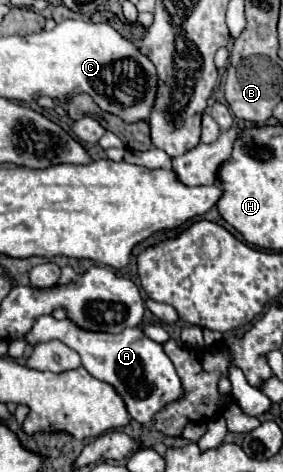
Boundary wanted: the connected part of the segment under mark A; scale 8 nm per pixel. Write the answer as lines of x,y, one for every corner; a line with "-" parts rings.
48,315
48,317
40,317
40,321
36,321
32,331
26,335
26,341
30,345
36,345
40,341
52,341
52,339
58,339
66,343
68,347
72,347
80,355
84,369
92,377
112,385
116,393
122,397
128,413
132,415
136,423
142,423
146,427
154,425
154,415
158,411
162,411
166,405
180,401
184,397
182,381
170,357
164,353
164,347
160,343
144,335
142,327
132,327
118,335
84,333
82,329
76,329
72,321
68,319
56,321
52,315

